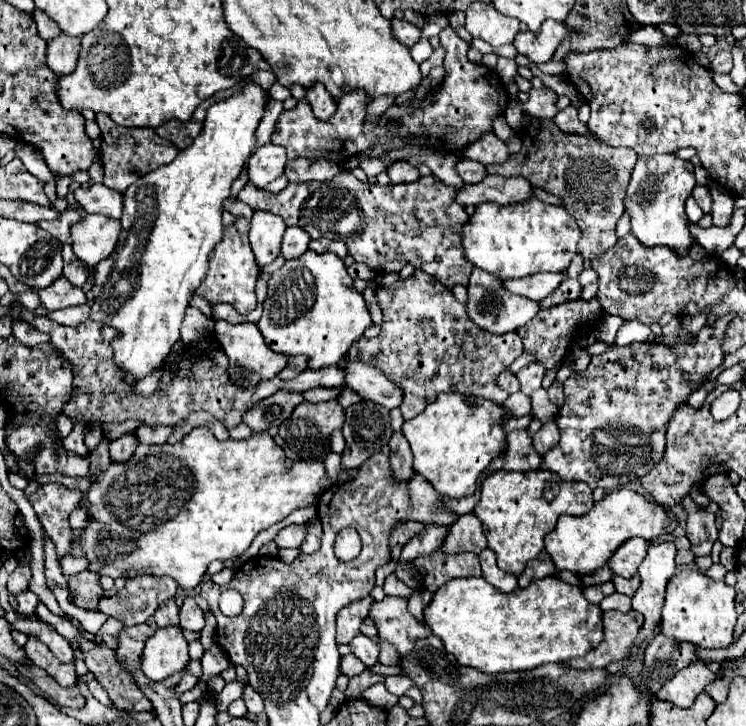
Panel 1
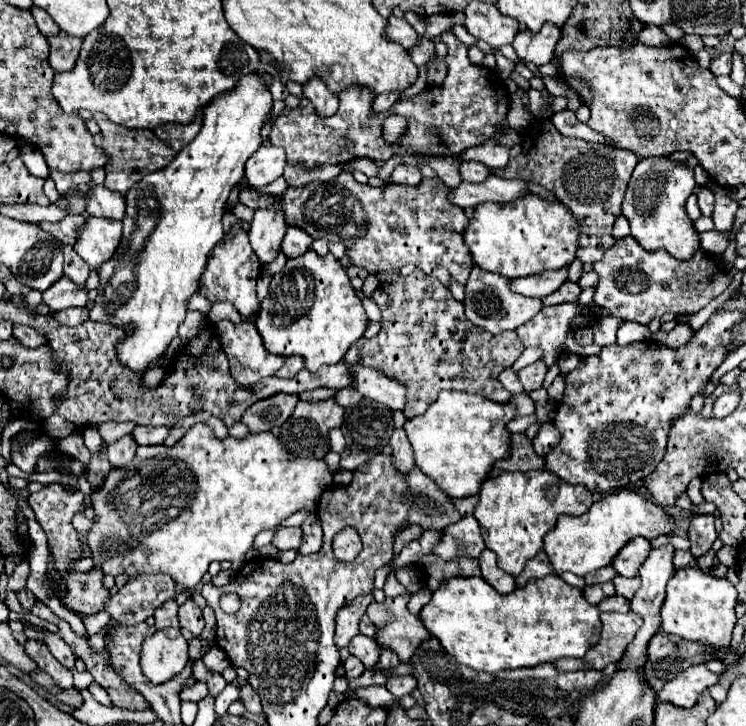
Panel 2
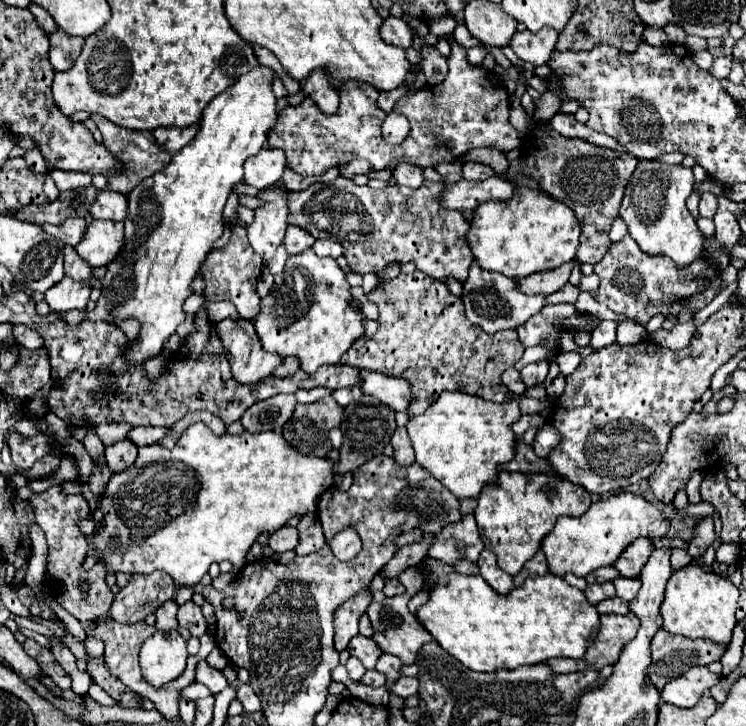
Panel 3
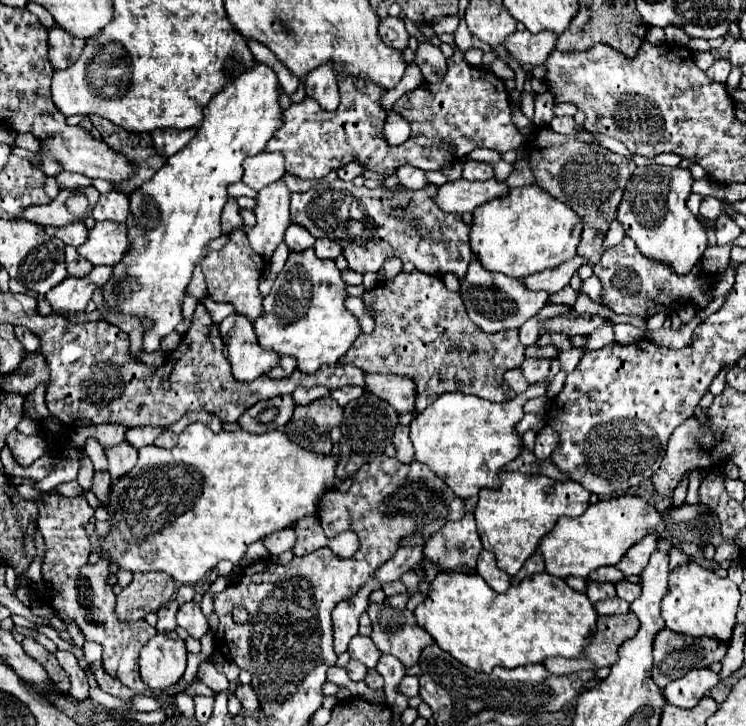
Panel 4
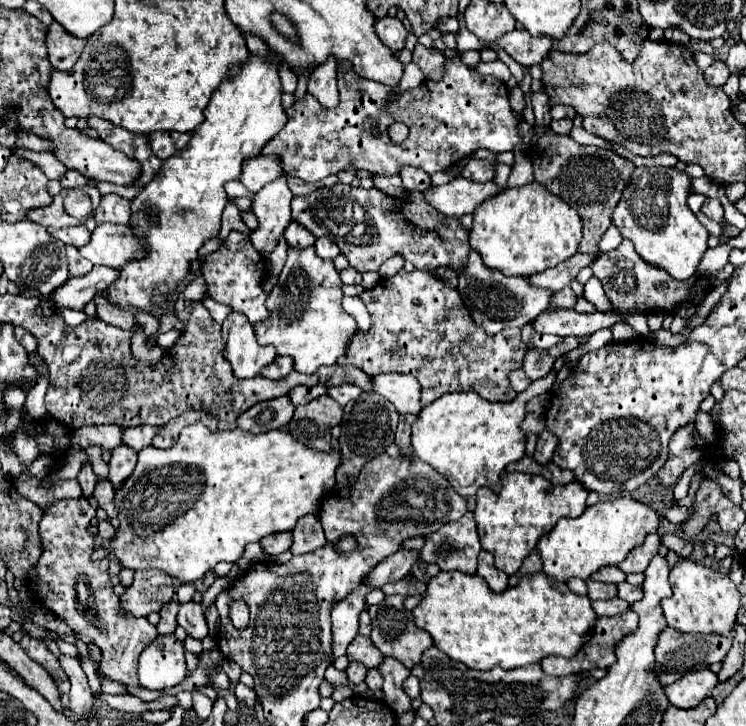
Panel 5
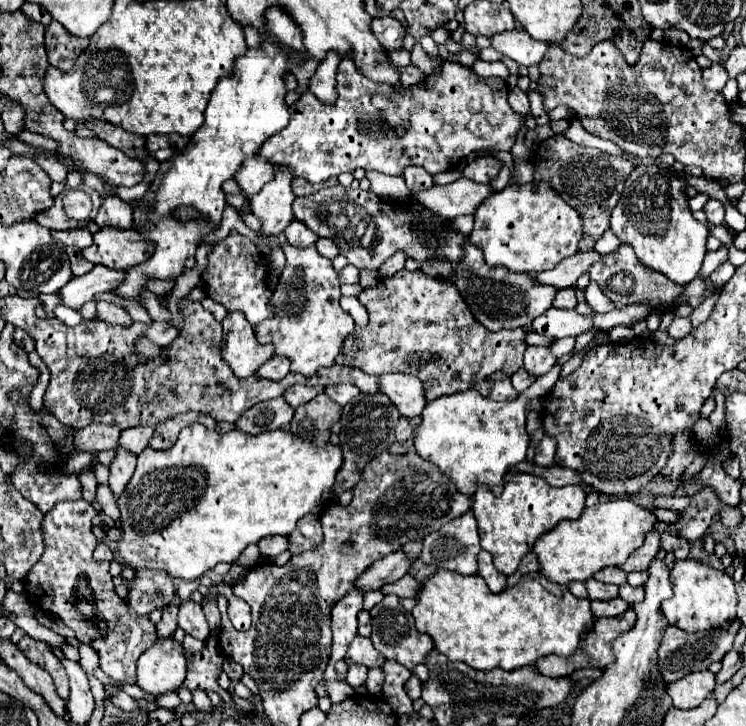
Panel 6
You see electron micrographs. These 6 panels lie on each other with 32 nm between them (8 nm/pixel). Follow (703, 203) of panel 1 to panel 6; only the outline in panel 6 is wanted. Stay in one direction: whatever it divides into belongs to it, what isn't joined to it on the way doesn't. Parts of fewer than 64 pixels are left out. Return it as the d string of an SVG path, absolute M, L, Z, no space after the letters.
M710 200L704 208L704 214L710 222L710 226L718 226L718 224L724 224L724 214L726 214L726 208L722 202L718 200Z

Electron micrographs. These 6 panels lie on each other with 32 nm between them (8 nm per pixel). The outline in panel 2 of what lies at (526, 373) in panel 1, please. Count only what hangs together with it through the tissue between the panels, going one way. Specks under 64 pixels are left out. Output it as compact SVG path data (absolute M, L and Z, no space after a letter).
M538 360L538 362L522 368L522 370L518 372L518 376L520 376L520 382L524 384L524 390L526 390L526 392L532 392L532 390L540 388L542 382L544 382L546 372L548 372L548 366L544 364L544 360Z

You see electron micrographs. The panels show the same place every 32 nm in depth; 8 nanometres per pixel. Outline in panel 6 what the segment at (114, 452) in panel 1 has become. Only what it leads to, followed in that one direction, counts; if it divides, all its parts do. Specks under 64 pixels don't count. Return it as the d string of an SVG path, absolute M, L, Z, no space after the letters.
M118 448L116 458L110 466L110 482L108 482L114 498L118 498L126 490L134 474L134 468L136 468L136 456L130 456L128 452L122 452L122 448Z

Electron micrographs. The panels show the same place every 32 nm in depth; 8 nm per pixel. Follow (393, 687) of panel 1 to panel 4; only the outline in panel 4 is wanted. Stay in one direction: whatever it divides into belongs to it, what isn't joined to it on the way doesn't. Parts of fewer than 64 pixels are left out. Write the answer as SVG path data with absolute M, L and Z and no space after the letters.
M406 676L406 680L402 682L402 694L406 694L408 698L418 696L418 678L416 676Z

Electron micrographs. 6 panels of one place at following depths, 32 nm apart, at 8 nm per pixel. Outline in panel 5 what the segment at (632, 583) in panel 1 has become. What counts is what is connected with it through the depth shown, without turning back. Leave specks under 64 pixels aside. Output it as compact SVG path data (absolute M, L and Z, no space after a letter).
M622 582L618 584L618 596L628 604L634 604L636 600L642 600L642 586L632 586L628 582Z

